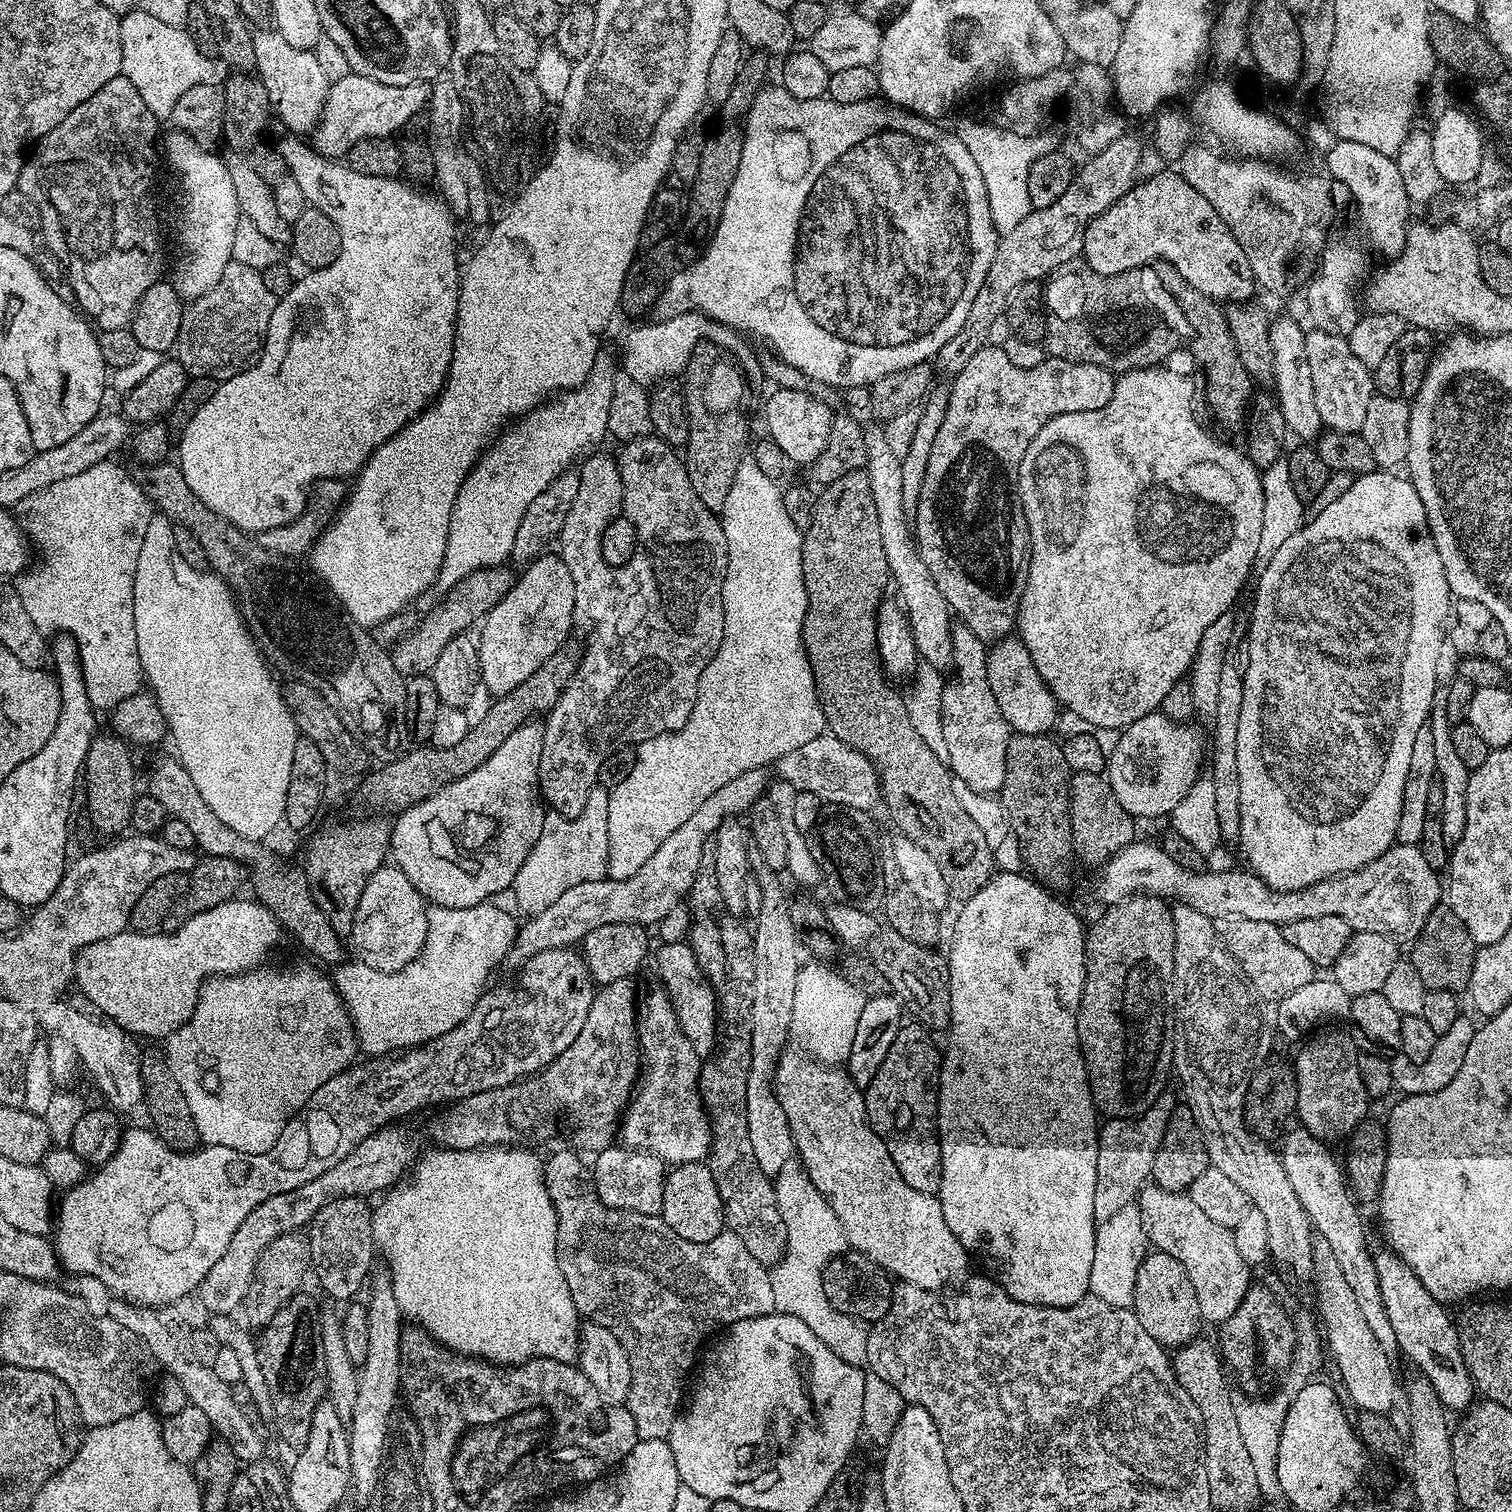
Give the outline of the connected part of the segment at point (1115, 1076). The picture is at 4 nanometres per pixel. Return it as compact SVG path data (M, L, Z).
M1141 894L1107 905L1087 929L1084 938L1086 982L1080 999L1076 1029L1080 1053L1088 1075L1092 1101L1101 1117L1131 1120L1140 1116L1158 1097L1165 1095L1172 1066L1172 975L1174 974L1174 924L1169 901Z

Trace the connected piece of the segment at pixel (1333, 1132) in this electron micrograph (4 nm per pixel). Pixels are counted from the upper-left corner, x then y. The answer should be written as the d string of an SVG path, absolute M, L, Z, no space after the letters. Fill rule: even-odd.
M1344 1030L1319 1032L1309 1035L1299 1045L1300 1053L1294 1063L1298 1086L1294 1116L1299 1127L1305 1128L1312 1136L1332 1142L1335 1136L1347 1137L1358 1122L1369 1115L1370 1098L1362 1086L1362 1074L1358 1074L1360 1052L1351 1035Z

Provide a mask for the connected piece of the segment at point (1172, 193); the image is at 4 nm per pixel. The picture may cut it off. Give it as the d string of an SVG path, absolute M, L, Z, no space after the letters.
M1176 170L1159 172L1141 179L1110 210L1090 222L1084 239L1082 259L1098 274L1113 276L1153 261L1172 264L1194 288L1217 302L1248 302L1258 285L1246 250L1183 174Z

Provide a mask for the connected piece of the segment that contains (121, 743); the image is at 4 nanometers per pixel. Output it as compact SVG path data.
M105 730L90 742L90 750L82 769L83 787L88 787L88 808L92 811L92 824L104 836L119 837L130 828L130 810L138 795L136 768L132 765L130 745L127 740Z

